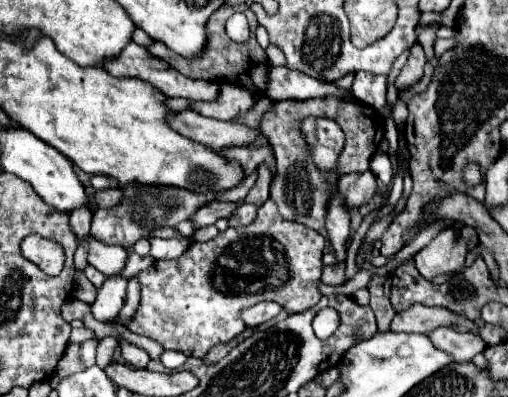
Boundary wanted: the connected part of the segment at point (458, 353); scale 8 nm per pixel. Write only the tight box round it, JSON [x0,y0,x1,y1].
[429,328,487,362]

